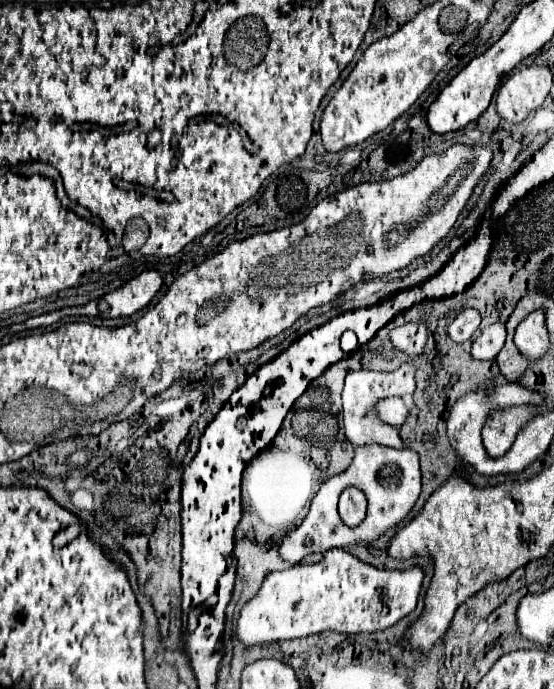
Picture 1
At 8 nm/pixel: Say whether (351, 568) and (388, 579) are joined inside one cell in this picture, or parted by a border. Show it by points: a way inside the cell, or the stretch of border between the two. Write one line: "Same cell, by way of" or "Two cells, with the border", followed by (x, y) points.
Same cell, by way of (370, 571)

